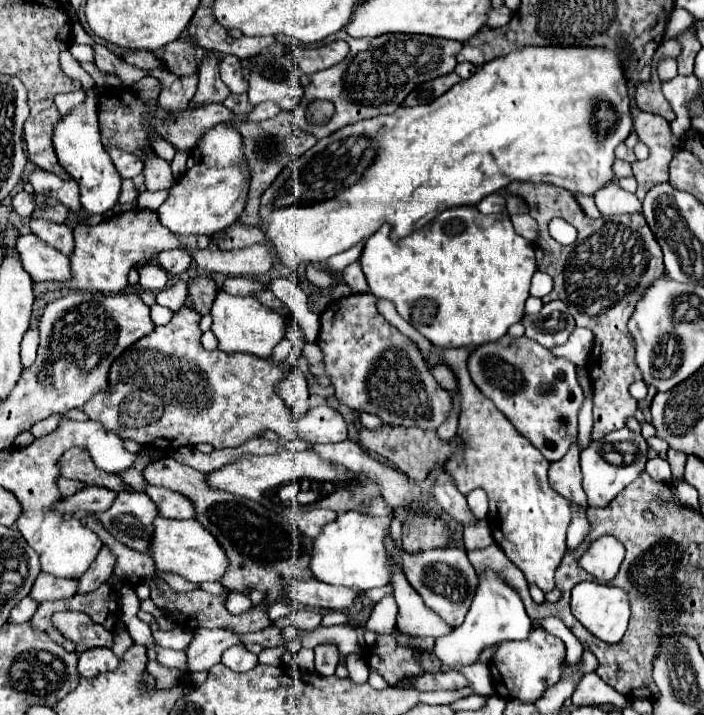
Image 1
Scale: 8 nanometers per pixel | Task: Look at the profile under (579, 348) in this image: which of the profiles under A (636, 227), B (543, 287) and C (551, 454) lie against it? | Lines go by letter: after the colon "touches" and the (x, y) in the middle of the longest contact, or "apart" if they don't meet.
A: touches (593, 339)
B: apart
C: touches (564, 358)

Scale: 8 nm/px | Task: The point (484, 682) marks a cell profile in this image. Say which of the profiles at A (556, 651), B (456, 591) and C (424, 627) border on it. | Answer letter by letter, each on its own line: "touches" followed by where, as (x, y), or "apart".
A: touches (491, 678)
B: apart
C: apart

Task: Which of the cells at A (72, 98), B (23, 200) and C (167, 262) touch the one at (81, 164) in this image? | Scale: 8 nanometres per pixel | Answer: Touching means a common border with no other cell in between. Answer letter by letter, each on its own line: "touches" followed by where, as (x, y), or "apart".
A: touches (76, 105)
B: apart
C: apart

